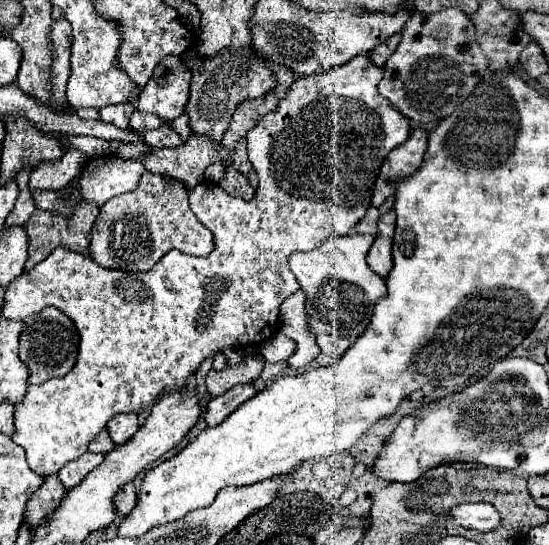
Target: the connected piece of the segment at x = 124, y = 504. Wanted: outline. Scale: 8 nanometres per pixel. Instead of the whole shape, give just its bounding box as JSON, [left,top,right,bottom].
[114,482,136,516]

